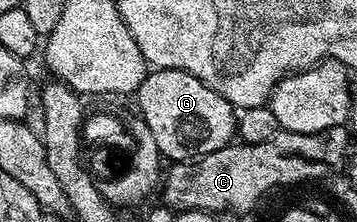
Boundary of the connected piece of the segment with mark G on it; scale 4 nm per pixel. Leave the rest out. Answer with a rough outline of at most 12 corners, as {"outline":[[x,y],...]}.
{"outline":[[151,70],[137,114],[170,161],[230,146],[235,107],[204,81]]}

